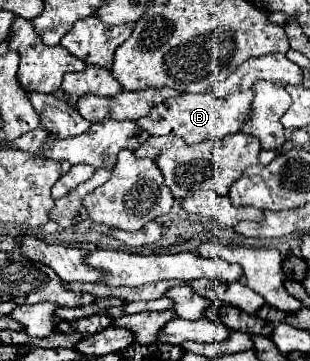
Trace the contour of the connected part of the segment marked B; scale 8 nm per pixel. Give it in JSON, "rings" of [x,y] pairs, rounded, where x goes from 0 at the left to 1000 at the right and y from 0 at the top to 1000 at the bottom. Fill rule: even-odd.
{"rings":[[[813,247],[768,263],[735,263],[723,274],[690,269],[677,252],[652,263],[594,258],[581,269],[523,280],[497,302],[484,302],[471,324],[445,330],[439,341],[452,357],[477,363],[484,374],[568,374],[568,380],[587,380],[606,402],[626,402],[665,385],[716,385],[742,368],[768,368],[787,335],[813,324],[813,280],[819,280]]]}

